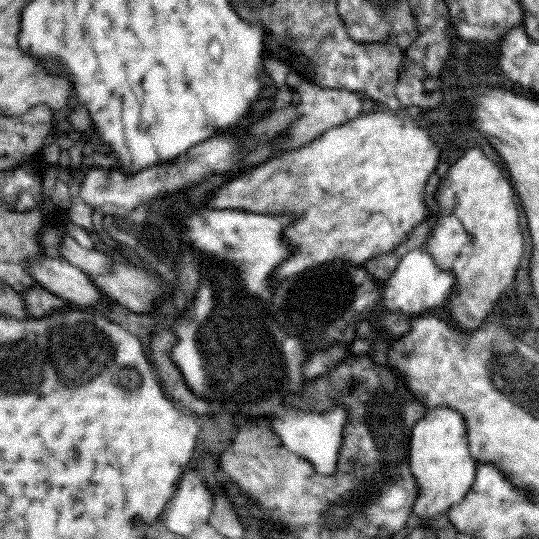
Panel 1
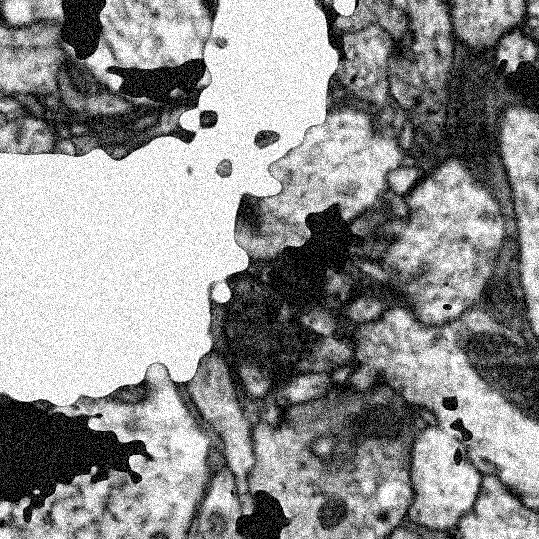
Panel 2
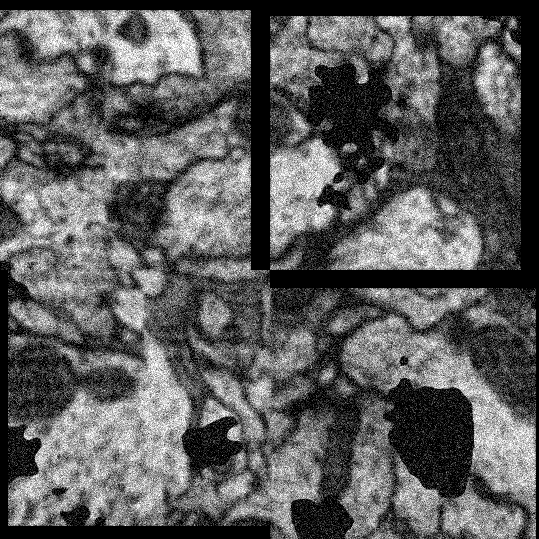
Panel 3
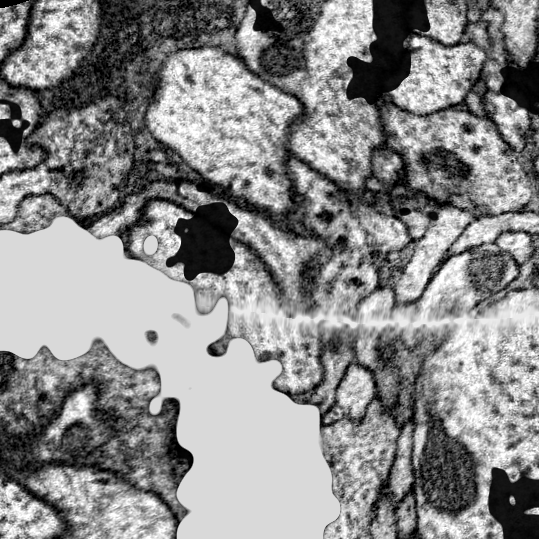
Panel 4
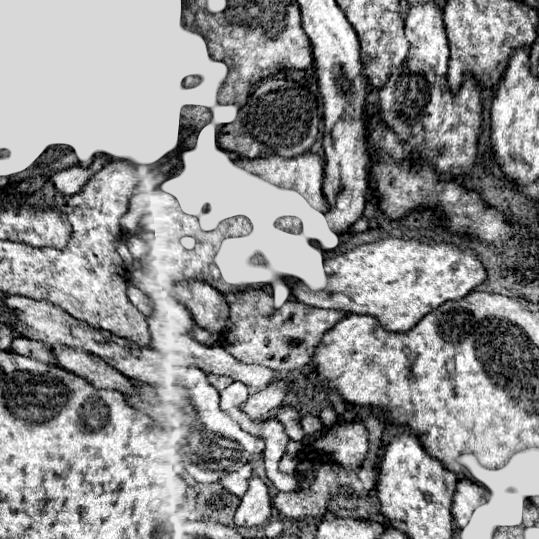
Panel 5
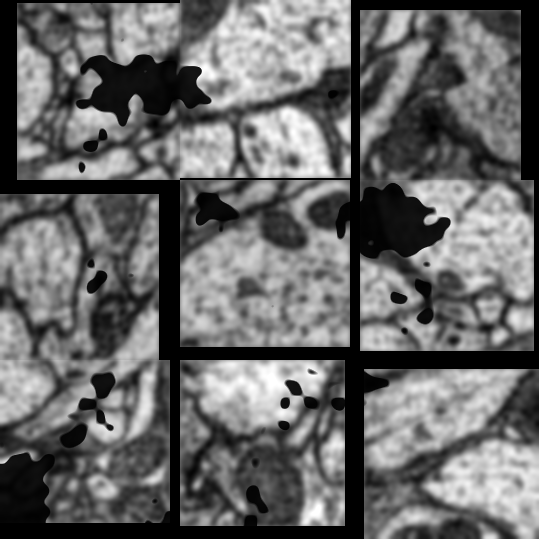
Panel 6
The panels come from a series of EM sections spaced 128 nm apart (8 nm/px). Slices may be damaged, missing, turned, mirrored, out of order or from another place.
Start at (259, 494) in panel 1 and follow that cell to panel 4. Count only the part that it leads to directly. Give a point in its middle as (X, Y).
(461, 158)

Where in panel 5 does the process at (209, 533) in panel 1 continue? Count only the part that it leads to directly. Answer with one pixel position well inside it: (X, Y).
(238, 482)

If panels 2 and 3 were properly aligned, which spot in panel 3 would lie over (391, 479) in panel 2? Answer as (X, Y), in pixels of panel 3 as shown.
(379, 471)

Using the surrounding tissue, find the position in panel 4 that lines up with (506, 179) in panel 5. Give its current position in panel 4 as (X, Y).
(114, 50)

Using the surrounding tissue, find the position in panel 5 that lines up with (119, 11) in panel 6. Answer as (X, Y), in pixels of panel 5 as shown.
(57, 185)

